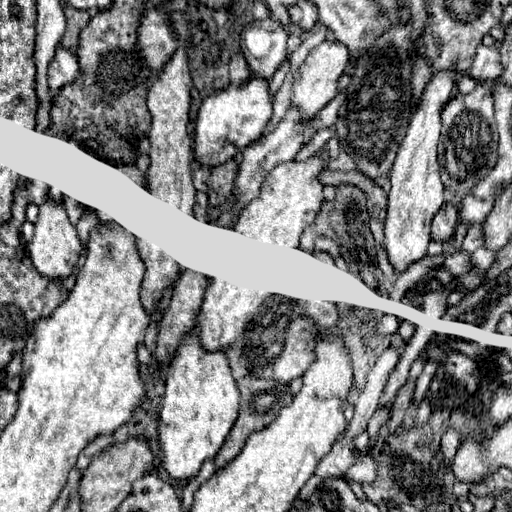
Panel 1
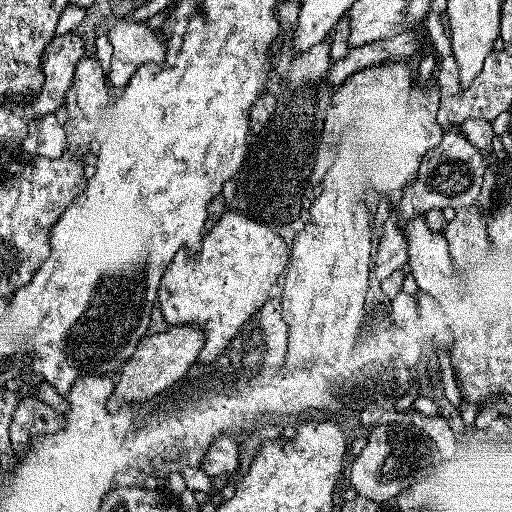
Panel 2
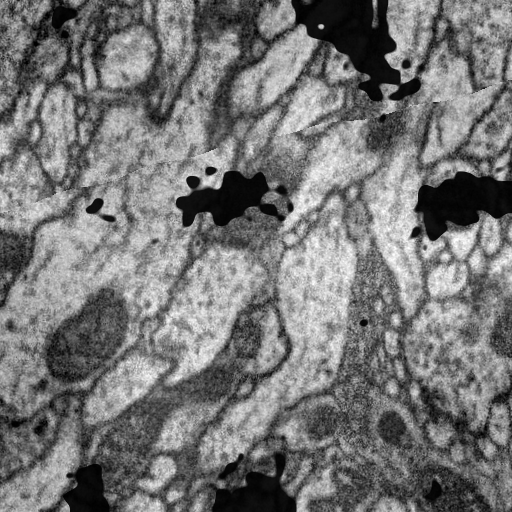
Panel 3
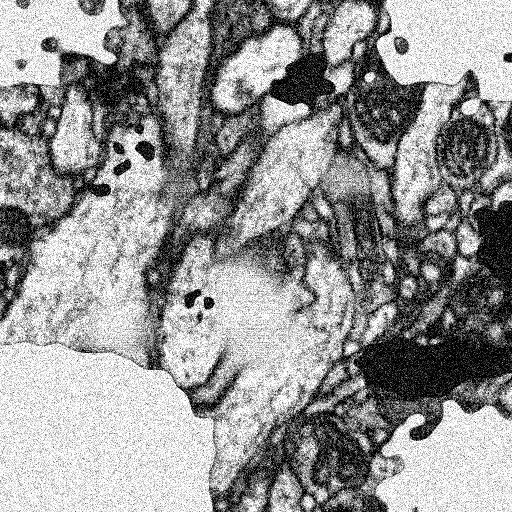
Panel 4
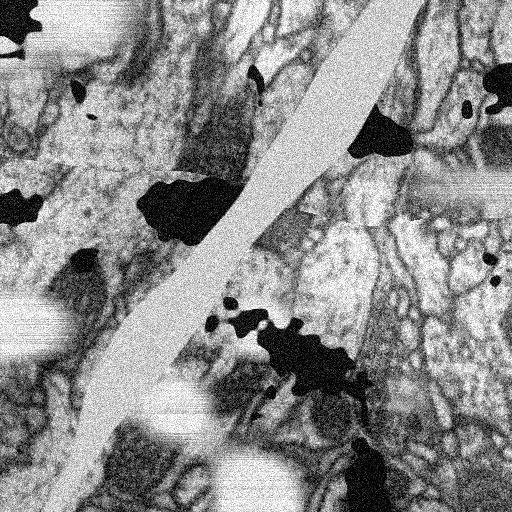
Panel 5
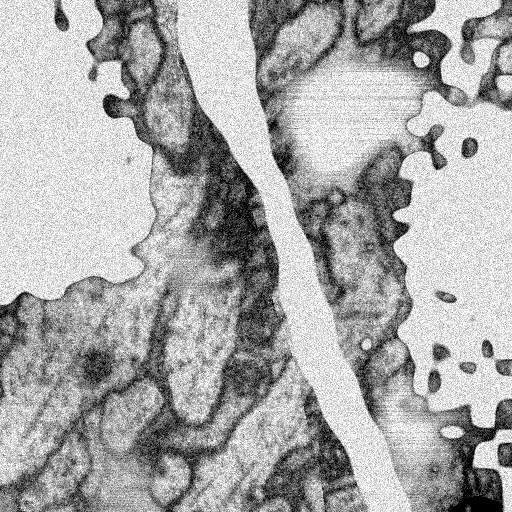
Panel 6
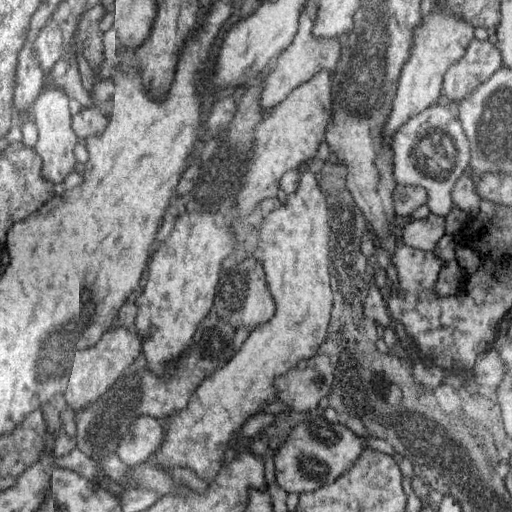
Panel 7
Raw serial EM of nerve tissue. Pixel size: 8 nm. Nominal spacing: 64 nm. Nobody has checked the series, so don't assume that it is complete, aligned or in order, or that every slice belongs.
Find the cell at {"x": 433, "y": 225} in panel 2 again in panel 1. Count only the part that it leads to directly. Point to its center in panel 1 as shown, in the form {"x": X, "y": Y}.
{"x": 445, "y": 225}

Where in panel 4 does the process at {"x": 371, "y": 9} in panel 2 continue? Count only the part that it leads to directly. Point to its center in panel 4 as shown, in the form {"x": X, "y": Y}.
{"x": 353, "y": 21}

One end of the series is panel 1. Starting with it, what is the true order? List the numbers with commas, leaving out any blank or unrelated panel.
1, 4, 6, 7, 3, 5, 2

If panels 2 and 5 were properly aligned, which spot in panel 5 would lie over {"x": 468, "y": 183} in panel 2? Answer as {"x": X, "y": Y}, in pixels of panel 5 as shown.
{"x": 439, "y": 207}

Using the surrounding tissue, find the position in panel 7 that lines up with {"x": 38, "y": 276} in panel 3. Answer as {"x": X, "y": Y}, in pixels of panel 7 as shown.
{"x": 15, "y": 281}

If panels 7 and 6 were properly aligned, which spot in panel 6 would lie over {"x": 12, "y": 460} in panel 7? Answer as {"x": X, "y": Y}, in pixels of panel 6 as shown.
{"x": 59, "y": 472}

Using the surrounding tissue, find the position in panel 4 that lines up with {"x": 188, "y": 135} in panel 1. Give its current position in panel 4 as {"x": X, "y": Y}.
{"x": 198, "y": 90}

